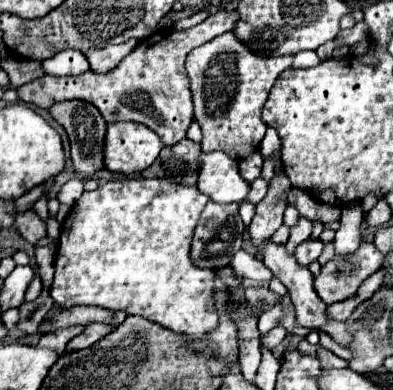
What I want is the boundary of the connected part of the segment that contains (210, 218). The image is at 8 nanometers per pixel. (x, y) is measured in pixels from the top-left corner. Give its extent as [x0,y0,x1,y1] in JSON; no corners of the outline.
[190,201,244,271]

